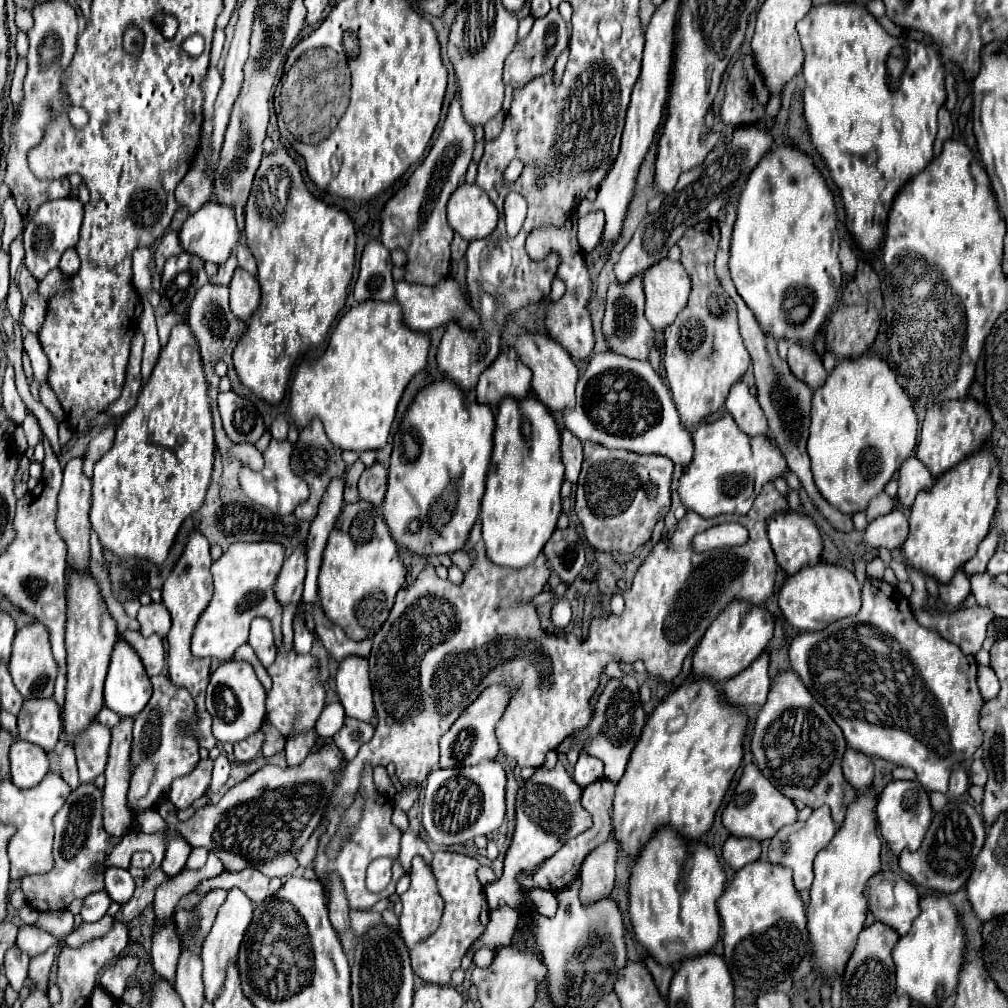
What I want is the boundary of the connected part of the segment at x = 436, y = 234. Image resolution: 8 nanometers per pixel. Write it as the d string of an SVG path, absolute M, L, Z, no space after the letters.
M457 91L449 105L441 133L437 141L431 145L423 163L409 177L407 185L399 189L381 211L381 237L379 239L383 247L389 247L389 251L393 249L405 251L407 255L405 281L407 283L435 287L449 273L449 261L451 261L449 245L453 241L453 231L447 227L445 205L451 193L463 181L465 171L471 163L473 147L475 147L473 127L463 117L459 95L461 93Z

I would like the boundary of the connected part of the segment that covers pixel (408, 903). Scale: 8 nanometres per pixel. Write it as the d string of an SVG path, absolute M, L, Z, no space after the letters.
M415 857L411 865L411 885L399 899L403 911L399 915L399 931L405 939L407 947L423 941L435 927L439 925L443 913L443 899L437 891L437 879L431 867L421 859Z

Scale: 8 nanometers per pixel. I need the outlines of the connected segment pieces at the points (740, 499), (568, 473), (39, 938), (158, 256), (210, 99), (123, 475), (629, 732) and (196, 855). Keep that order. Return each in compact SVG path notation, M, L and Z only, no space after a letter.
M723 413L713 423L701 423L693 433L693 443L695 455L691 467L687 467L679 481L679 495L689 511L695 511L705 519L727 513L745 515L751 509L753 499L767 483L787 477L787 465L783 463L783 455L775 443L767 435L745 435L739 431L729 413Z
M567 429L561 431L561 453L563 453L563 465L565 465L565 479L571 485L575 485L581 471L583 453L581 453L579 439L575 439L575 435L571 435Z
M21 927L15 943L19 951L27 953L29 957L37 957L37 955L43 955L49 947L57 945L57 939L41 927Z
M175 231L171 233L165 233L159 243L157 243L157 249L155 249L155 275L161 275L163 271L163 265L169 257L175 257L179 255L179 235Z
M209 65L205 77L207 79L203 79L203 117L211 119L213 103L217 99L219 89L221 89L221 75L219 75L219 71L213 65Z
M183 321L173 327L169 343L161 349L151 379L139 393L137 405L119 423L113 447L95 463L91 527L99 535L101 545L119 557L143 557L161 565L167 559L181 523L203 505L216 447L199 345L189 325Z
M625 675L623 681L609 681L605 685L603 693L597 699L595 713L593 713L593 719L591 719L589 727L585 731L579 731L579 735L573 735L571 739L565 739L557 747L557 751L565 753L573 739L583 741L583 749L589 755L593 755L593 757L597 757L597 759L601 759L605 763L605 779L611 781L613 785L617 785L619 779L625 773L629 755L631 755L631 751L633 751L633 747L635 747L635 743L637 743L637 739L641 735L643 725L645 725L645 713L643 713L643 707L639 703L637 681L635 681L633 675Z
M193 849L183 869L185 871L189 871L189 869L201 869L205 865L205 861L207 861L207 849Z

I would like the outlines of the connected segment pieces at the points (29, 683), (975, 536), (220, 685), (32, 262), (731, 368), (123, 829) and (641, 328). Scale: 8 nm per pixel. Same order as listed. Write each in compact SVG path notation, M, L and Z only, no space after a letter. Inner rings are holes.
M33 621L31 625L25 625L17 631L15 641L13 641L9 671L11 671L11 677L13 677L17 691L25 699L37 699L37 697L51 697L53 695L53 685L55 685L55 677L57 677L57 663L55 663L53 653L51 653L49 631L39 621Z
M985 441L983 449L943 473L931 489L919 491L909 509L909 537L903 545L907 563L941 583L949 583L953 573L975 555L977 545L987 537L997 507L999 485L999 459L991 451L991 441Z
M227 661L221 663L209 679L207 687L207 711L213 717L213 735L219 743L237 743L251 735L253 731L261 729L263 711L265 711L265 689L257 681L253 667L241 661Z
M67 197L61 201L43 203L37 215L23 229L23 247L25 247L25 267L29 273L41 281L51 269L59 267L59 259L67 249L73 249L80 237L80 228L84 219L84 206L77 197Z
M705 221L689 227L683 237L679 239L679 249L681 249L681 265L685 267L689 279L691 279L691 295L687 301L687 307L679 313L673 325L665 329L665 373L669 387L673 391L673 401L677 405L681 423L687 429L697 427L707 415L719 411L725 405L729 389L743 377L743 373L749 369L751 357L749 351L743 345L743 339L739 335L739 325L737 325L737 309L735 303L729 299L729 295L721 289L715 273L713 273L713 261L719 245L719 227L715 221Z
M123 717L119 725L111 729L111 745L109 745L109 757L107 757L107 767L105 767L105 789L103 789L103 807L105 807L105 829L113 837L123 837L127 833L127 823L131 823L131 817L127 815L127 789L129 789L129 751L131 751L131 729L133 729L133 719Z
M641 277L633 279L627 285L613 283L607 291L607 307L605 307L605 317L603 317L603 335L607 337L611 349L619 355L625 355L629 359L647 359L647 341L659 339L653 327L647 323L643 315L645 299L643 299L643 285Z

